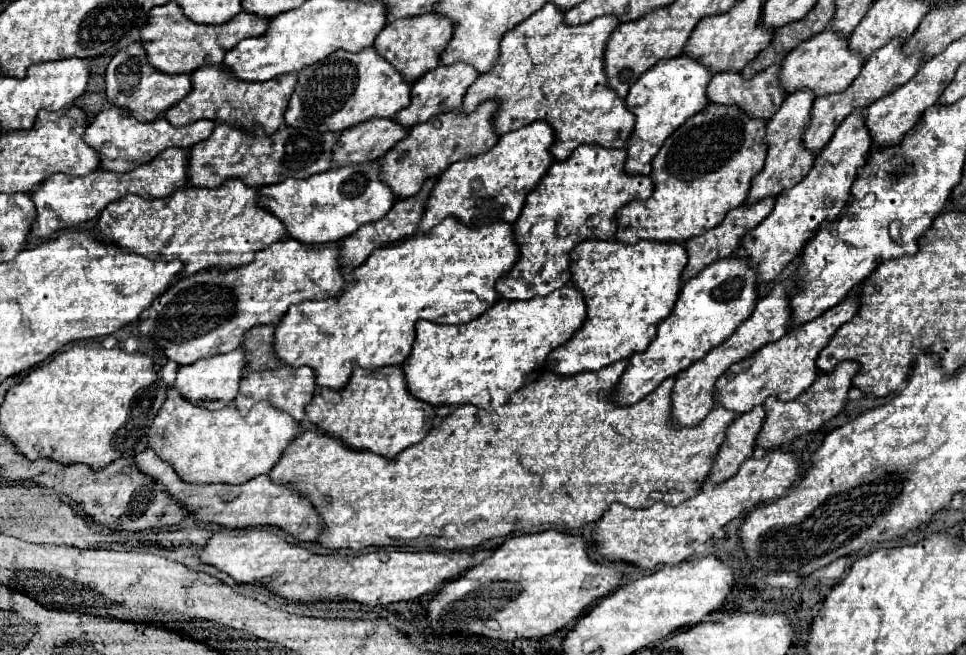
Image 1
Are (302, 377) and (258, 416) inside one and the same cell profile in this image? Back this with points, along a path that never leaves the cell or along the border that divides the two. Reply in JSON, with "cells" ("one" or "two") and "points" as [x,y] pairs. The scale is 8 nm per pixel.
{"cells":"two","points":[[234,403],[239,414],[247,415],[257,402],[267,401],[273,408],[289,414],[295,422],[307,422]]}

